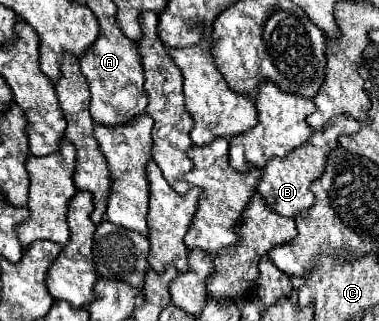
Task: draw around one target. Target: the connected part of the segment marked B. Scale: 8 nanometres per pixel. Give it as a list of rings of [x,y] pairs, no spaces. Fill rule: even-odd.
[[[337,117],[325,131],[313,133],[311,141],[307,141],[307,145],[301,145],[301,149],[295,149],[287,155],[285,161],[269,161],[267,167],[263,167],[263,175],[261,175],[261,183],[257,187],[257,193],[265,199],[267,207],[283,217],[299,217],[303,213],[307,213],[313,205],[315,205],[315,195],[309,191],[309,187],[323,175],[325,171],[325,163],[331,155],[331,151],[335,151],[339,147],[339,135],[353,135],[361,129],[359,121],[351,121],[351,117]]]

